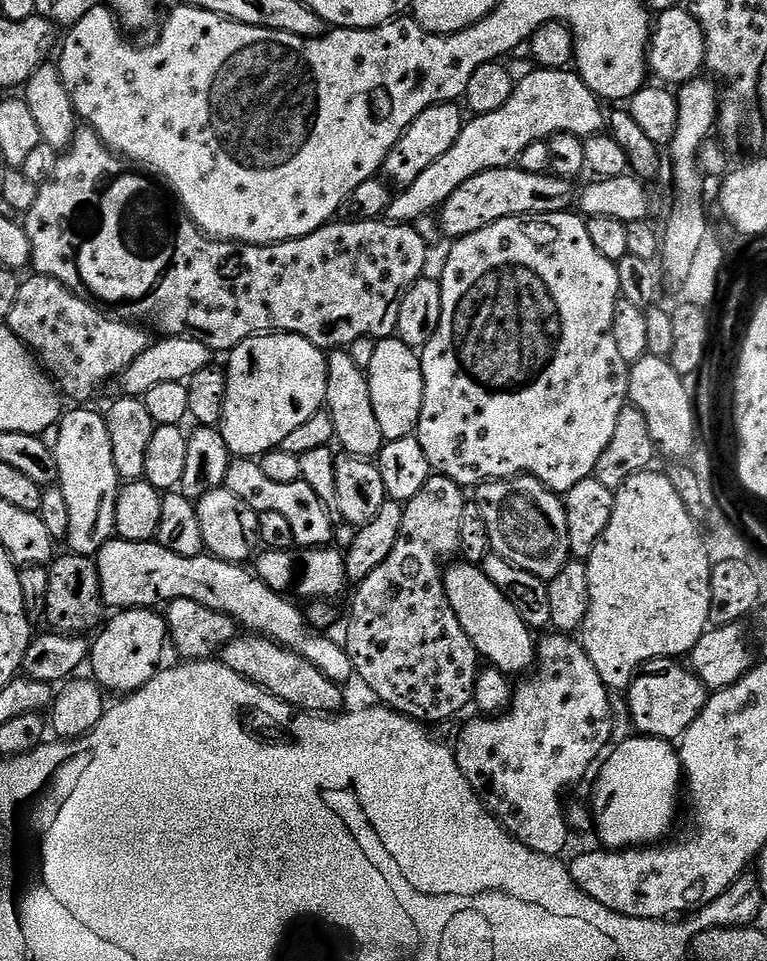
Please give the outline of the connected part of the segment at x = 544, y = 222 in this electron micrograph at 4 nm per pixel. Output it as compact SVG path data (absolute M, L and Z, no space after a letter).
M572 210L547 212L541 216L502 218L474 234L460 237L451 247L444 273L438 276L442 290L442 318L434 338L430 338L420 357L424 401L414 435L422 450L426 450L433 473L450 478L461 486L479 486L489 480L526 475L541 480L557 494L568 493L572 486L595 473L600 455L607 450L607 444L614 435L619 412L628 399L630 365L624 361L622 354L618 354L618 345L612 333L616 302L621 299L618 267L598 254L594 242L590 242L585 217Z

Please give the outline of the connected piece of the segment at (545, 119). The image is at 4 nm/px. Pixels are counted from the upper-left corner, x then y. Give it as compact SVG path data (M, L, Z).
M537 67L524 81L517 83L510 102L502 110L485 116L473 115L464 125L458 142L430 170L424 170L409 188L397 191L386 216L398 224L412 224L427 212L435 213L462 186L478 174L495 168L511 168L527 148L544 142L560 132L578 137L595 136L606 128L606 116L600 113L601 101L572 70Z

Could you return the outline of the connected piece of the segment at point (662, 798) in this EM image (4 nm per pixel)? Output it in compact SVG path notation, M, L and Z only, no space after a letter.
M632 734L632 737L627 740L627 738L621 739L619 743L615 745L607 753L606 759L599 765L598 771L595 773L596 785L592 788L592 800L590 799L590 811L592 814L592 819L594 821L594 832L600 835L600 840L605 849L608 850L623 850L625 848L639 848L641 846L652 846L657 842L663 841L664 836L672 828L672 823L676 820L676 807L680 804L680 788L682 792L682 781L684 780L684 767L680 764L680 753L669 741L659 740L653 736L641 736L639 734Z

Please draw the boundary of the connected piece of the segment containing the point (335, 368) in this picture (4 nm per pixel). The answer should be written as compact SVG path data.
M346 350L329 351L327 357L326 411L330 414L334 426L335 443L337 445L340 443L344 447L341 449L349 456L379 457L380 450L386 441L382 430L378 430L378 418L374 418L374 406L370 402L370 386L365 369L360 368Z

